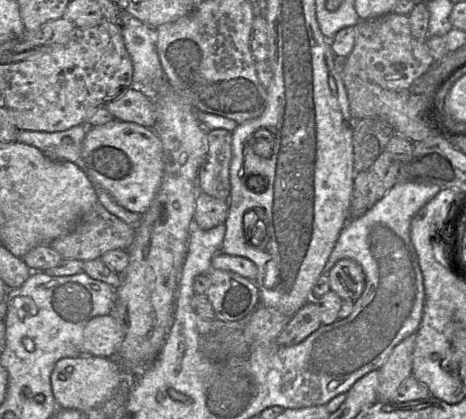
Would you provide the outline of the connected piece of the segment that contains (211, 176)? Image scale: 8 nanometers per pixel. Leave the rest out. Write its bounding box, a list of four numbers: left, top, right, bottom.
[198,129,232,201]

